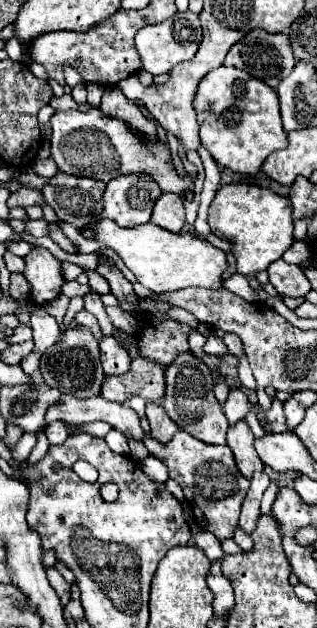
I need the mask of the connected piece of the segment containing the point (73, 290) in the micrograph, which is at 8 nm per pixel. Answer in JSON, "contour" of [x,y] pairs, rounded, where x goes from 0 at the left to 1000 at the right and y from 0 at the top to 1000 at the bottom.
{"contour":[[[233,446],[205,447],[192,465],[199,465],[205,471],[218,471],[218,475],[237,475],[237,471],[265,471],[281,462],[284,455],[278,452],[262,454]]]}

